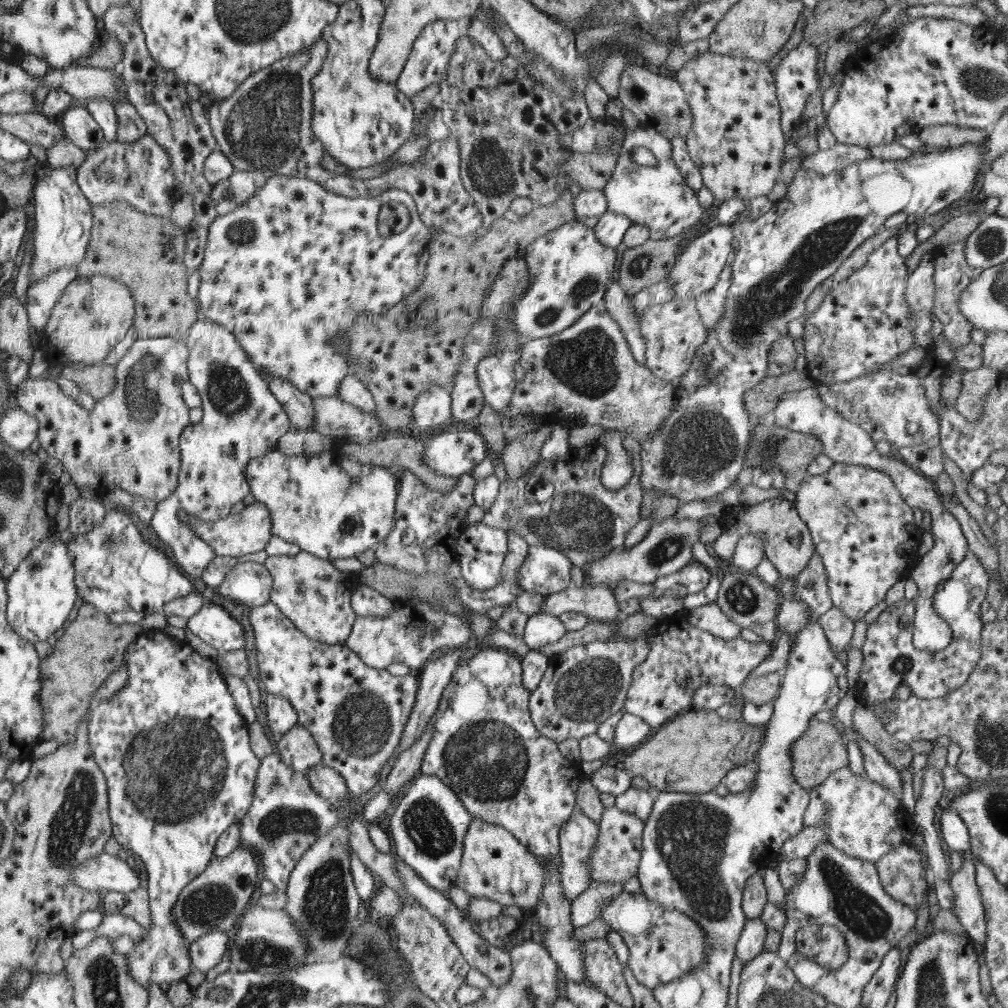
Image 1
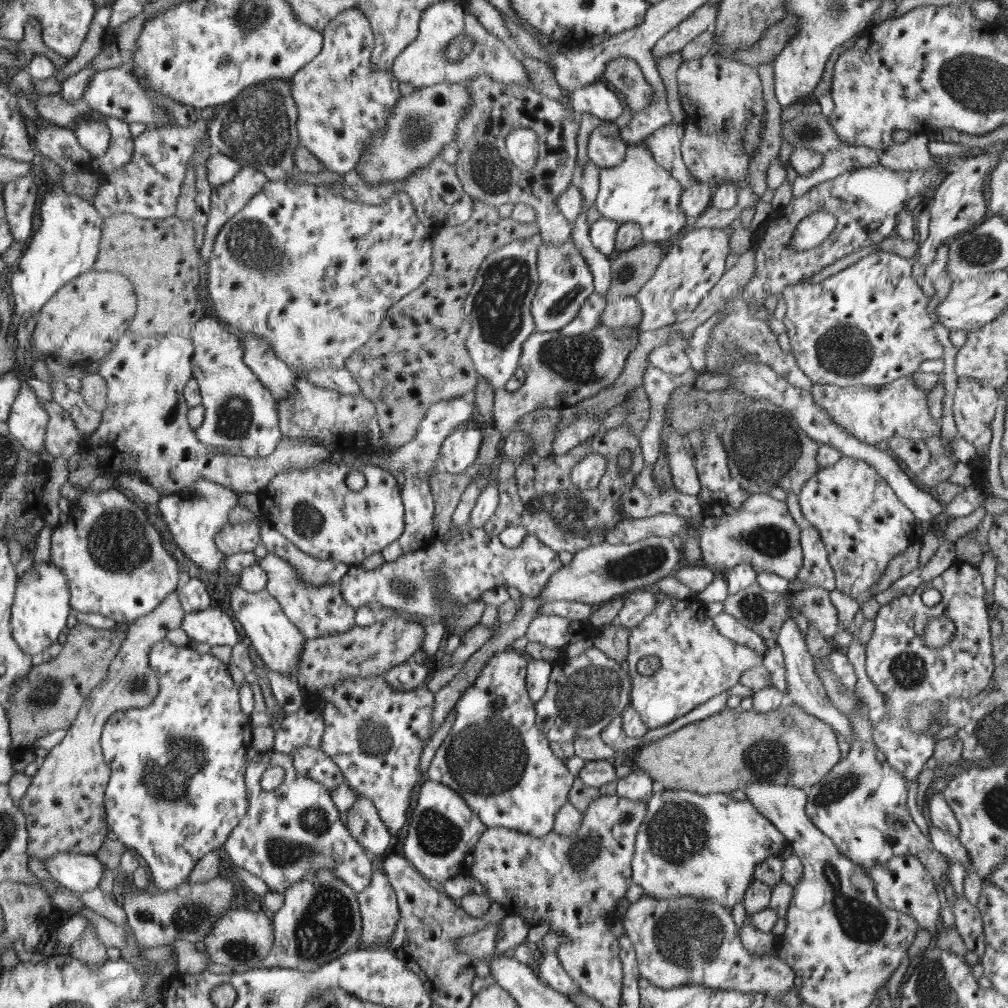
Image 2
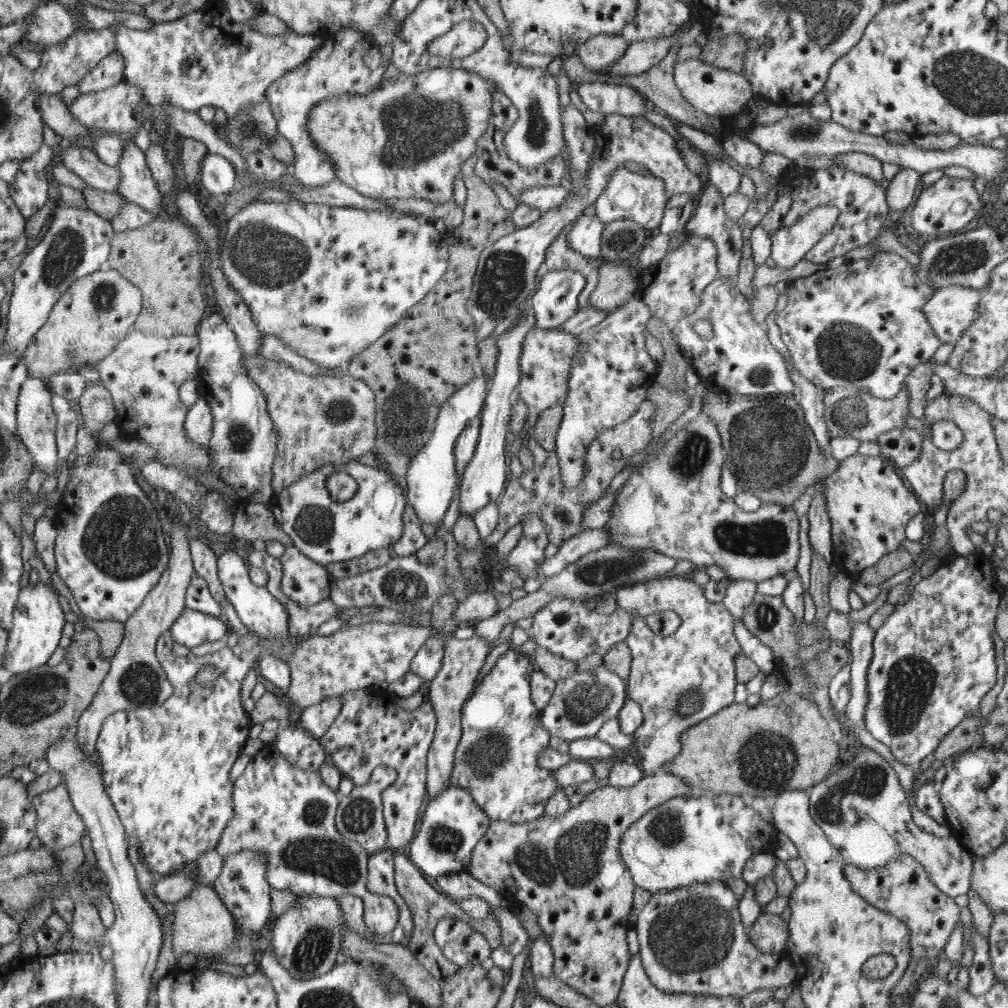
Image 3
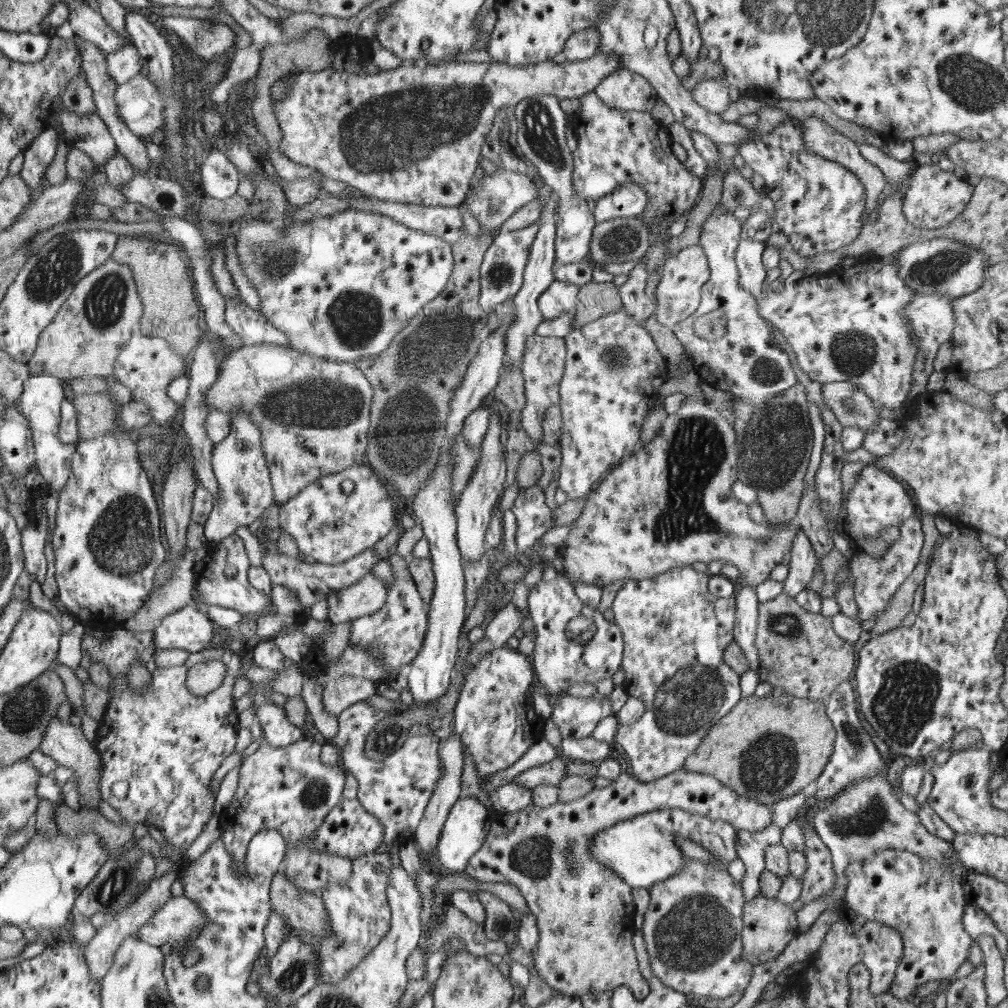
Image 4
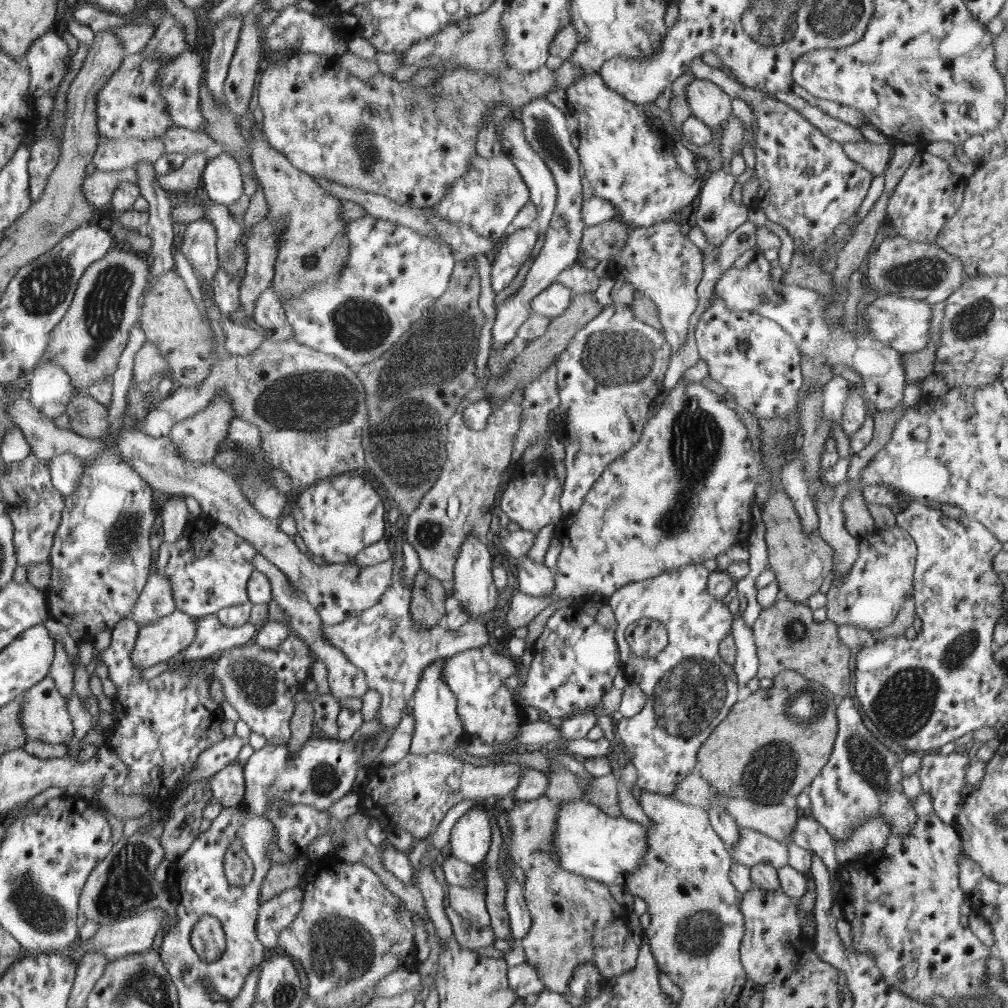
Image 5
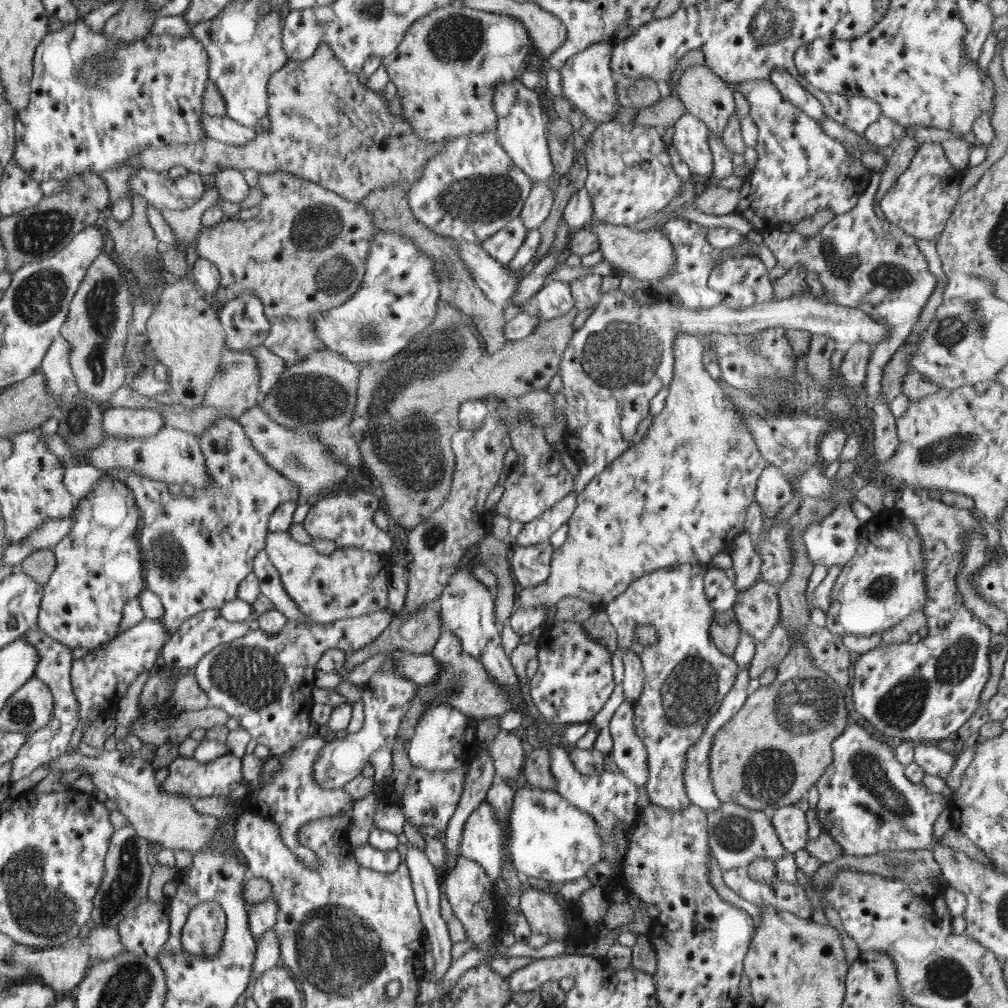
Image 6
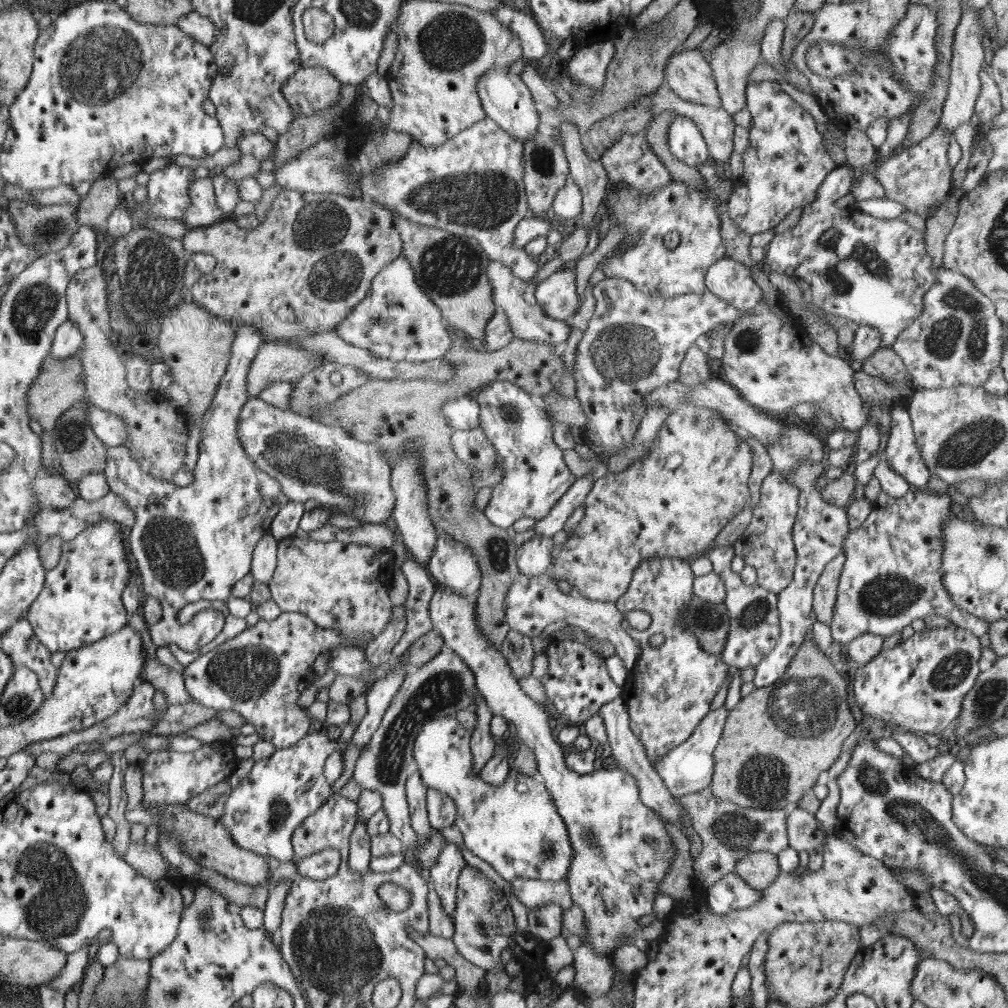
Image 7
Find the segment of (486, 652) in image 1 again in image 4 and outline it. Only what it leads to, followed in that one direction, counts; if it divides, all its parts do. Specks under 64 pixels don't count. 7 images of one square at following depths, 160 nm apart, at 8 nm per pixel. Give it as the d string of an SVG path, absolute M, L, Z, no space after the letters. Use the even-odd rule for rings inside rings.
M505 645L483 656L464 674L463 687L453 710L452 728L459 734L466 755L474 761L480 781L508 769L524 756L532 744L540 741L542 720L528 698L534 673L526 655L522 656L518 650ZM510 780L509 784L497 786L490 794L490 803L495 811L504 813L518 813L534 805L533 789L516 784Z

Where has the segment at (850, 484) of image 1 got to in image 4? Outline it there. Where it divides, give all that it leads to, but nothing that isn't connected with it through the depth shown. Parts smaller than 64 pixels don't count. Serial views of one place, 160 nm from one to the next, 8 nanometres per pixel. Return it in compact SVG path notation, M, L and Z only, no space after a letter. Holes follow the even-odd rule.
M864 465L857 476L855 485L849 490L845 498L845 510L848 515L849 528L853 532L854 539L862 539L867 536L868 539L880 538L880 530L885 526L900 526L903 520L914 516L916 509L914 508L914 501L906 491L906 486L902 482L896 480L890 473L878 468L876 465Z

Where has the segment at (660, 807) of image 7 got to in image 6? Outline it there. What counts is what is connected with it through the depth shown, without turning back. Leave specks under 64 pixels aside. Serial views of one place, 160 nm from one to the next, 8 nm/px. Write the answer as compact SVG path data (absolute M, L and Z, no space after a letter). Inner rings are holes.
M622 700L609 722L609 732L613 740L612 758L622 772L636 786L648 782L648 760L646 746L634 733L633 705Z

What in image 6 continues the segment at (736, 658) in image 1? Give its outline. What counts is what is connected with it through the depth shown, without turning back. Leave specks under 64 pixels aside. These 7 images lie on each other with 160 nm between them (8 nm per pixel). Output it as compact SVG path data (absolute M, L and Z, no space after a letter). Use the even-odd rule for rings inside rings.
M680 564L673 565L666 568L658 568L654 572L650 572L644 576L635 580L632 584L628 585L628 588L619 594L616 599L612 599L610 603L603 605L604 610L609 616L609 621L613 624L617 632L617 650L622 652L622 650L632 650L634 654L638 655L641 660L643 670L645 671L644 688L641 692L638 702L634 703L633 711L635 714L635 719L633 720L634 733L636 733L639 738L646 746L647 760L648 760L648 782L646 782L645 788L648 791L648 797L650 803L660 806L660 808L666 808L670 812L682 812L686 808L690 808L690 800L686 796L684 778L682 778L682 773L684 773L684 767L686 767L686 755L688 755L688 749L692 745L700 741L700 736L704 733L704 729L708 727L708 723L712 720L715 712L722 704L723 698L730 692L730 689L735 683L737 672L739 671L737 662L733 657L726 656L720 649L713 643L710 636L710 625L712 624L715 610L710 606L708 597L704 592L704 577L706 573L706 566L701 564ZM638 625L652 625L656 627L659 639L657 642L652 642L651 644L640 644L635 638L635 628Z

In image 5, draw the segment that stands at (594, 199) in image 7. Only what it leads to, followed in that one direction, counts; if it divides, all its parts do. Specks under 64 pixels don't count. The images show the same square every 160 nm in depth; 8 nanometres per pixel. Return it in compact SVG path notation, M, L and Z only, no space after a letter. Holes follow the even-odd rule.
M662 221L649 227L631 227L628 240L616 259L611 260L607 275L622 278L658 307L664 338L675 353L688 338L688 327L698 311L697 287L702 281L704 251L681 231L680 221ZM683 376L676 384L676 387L668 392L666 399L657 413L650 418L645 424L641 437L636 444L628 451L619 456L614 463L607 467L607 470L599 476L598 482L594 484L591 491L588 492L587 498L584 499L582 506L578 511L562 520L556 528L555 537L562 543L562 549L558 557L555 574L555 589L552 594L545 598L536 598L521 592L512 595L508 599L510 609L506 614L506 624L509 630L516 630L528 623L549 604L556 602L556 599L572 599L583 594L600 593L605 597L614 595L620 587L630 583L640 582L641 580L650 579L654 576L660 576L666 572L683 567L686 565L702 565L703 562L710 559L716 559L718 554L723 554L734 544L746 543L745 537L752 528L754 518L751 515L750 507L755 494L760 475L760 465L756 457L756 452L752 443L748 439L748 430L736 415L734 409L730 409L722 396L717 396L714 392L707 390L702 386L702 382L683 382Z

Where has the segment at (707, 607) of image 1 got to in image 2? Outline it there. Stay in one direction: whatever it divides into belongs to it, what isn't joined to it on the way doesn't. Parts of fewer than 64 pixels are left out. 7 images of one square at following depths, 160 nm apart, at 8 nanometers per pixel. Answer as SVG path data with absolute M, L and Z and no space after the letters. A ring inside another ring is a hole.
M722 612L714 616L713 621L722 636L758 651L763 658L768 648L764 645L763 638L744 626L734 615Z

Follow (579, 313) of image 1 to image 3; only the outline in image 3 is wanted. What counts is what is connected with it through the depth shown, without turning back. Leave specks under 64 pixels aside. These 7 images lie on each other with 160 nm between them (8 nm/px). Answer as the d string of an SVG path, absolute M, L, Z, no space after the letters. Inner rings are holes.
M545 270L536 294L530 299L536 328L556 329L574 317L584 284L587 284L587 278L580 271Z

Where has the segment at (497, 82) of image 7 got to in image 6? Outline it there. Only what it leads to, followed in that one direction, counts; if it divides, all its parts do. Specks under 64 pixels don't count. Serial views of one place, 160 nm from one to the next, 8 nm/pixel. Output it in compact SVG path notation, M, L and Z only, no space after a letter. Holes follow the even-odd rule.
M517 77L508 82L500 82L495 88L495 111L499 115L496 130L499 142L509 153L516 165L519 165L530 177L533 184L555 184L556 173L550 161L548 150L547 123L540 108L538 91L527 88Z

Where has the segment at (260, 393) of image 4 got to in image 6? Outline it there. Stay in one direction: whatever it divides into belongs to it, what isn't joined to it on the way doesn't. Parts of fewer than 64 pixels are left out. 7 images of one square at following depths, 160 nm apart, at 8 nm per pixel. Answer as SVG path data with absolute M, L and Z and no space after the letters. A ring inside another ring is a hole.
M318 351L295 364L287 364L275 390L265 397L262 394L256 406L272 421L288 429L314 432L317 440L334 449L339 460L343 460L347 466L361 468L364 457L363 452L359 451L355 431L360 405L360 376L364 376L364 367L360 363L353 363L334 351ZM109 406L103 411L103 429L106 435L144 438L155 435L164 426L164 418L158 409Z

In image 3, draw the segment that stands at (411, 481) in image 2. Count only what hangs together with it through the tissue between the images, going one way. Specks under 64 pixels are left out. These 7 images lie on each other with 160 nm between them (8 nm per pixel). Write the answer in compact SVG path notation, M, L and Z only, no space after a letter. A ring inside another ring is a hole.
M408 503L404 512L404 535L389 547L390 558L414 555L428 542L422 524L415 508Z

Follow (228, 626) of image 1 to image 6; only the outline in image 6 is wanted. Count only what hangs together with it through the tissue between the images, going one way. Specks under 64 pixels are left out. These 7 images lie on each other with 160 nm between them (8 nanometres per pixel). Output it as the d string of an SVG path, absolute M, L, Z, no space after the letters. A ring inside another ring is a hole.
M144 617L136 626L120 632L100 649L73 660L71 681L79 704L79 720L96 720L116 711L118 702L126 694L128 686L142 672L155 670L161 662L161 650L169 641L169 632L162 618Z

